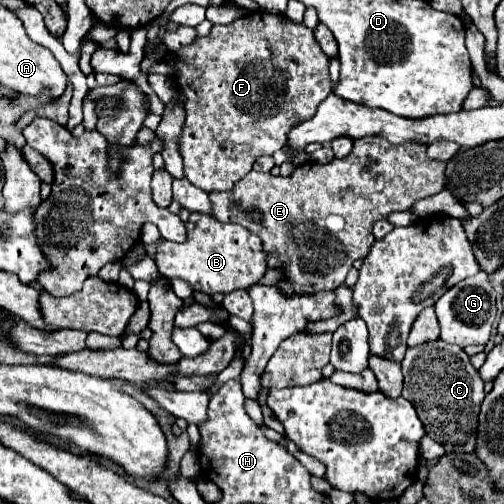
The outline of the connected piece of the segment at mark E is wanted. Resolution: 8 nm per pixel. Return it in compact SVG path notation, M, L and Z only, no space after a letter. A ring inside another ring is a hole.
M363 136L353 140L353 150L347 158L335 158L327 164L305 162L287 178L251 170L245 178L239 180L239 184L235 184L235 190L209 196L213 202L213 216L221 222L241 224L263 240L269 268L279 268L285 274L277 284L279 292L317 294L323 290L333 290L345 282L353 262L369 254L375 242L371 234L373 222L387 218L391 212L411 210L417 200L443 190L445 162L427 158L425 150L427 144L421 142L395 146L383 136Z

